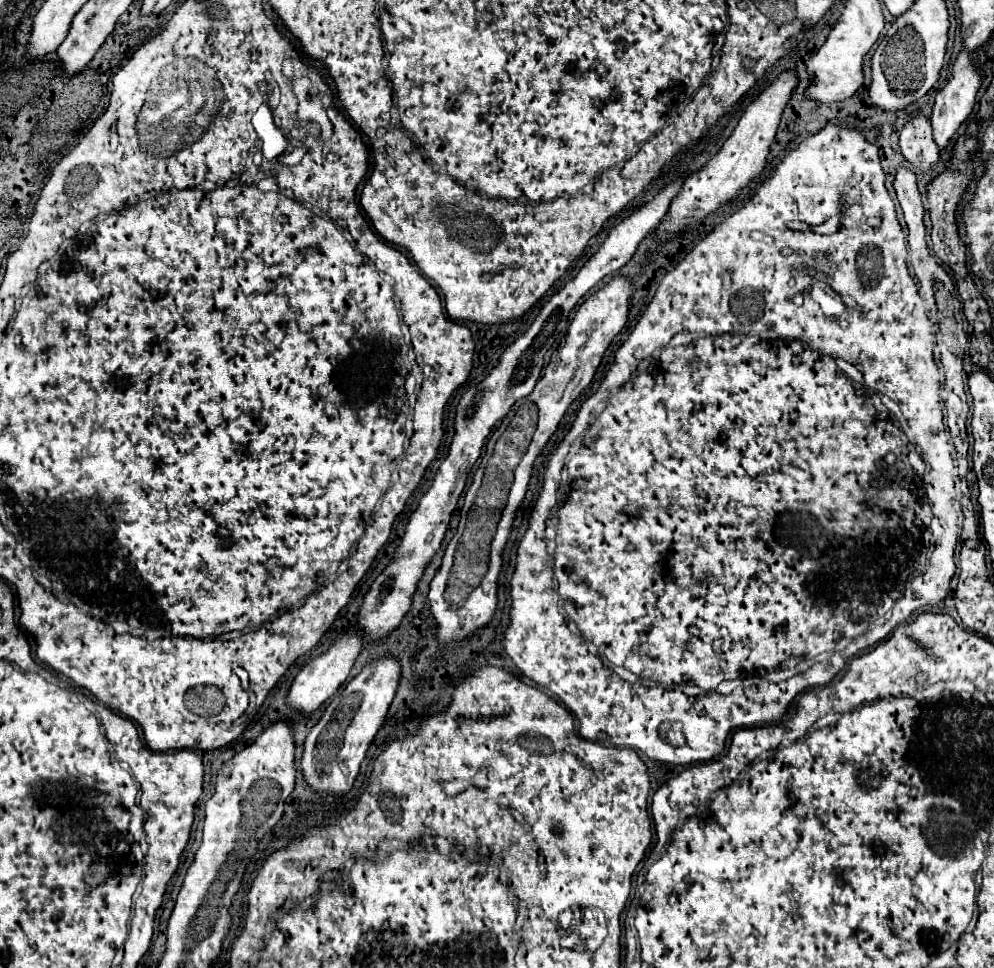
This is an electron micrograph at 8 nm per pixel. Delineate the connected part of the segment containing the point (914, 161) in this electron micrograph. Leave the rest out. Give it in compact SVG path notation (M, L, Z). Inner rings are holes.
M924 114L912 116L900 130L900 150L910 166L930 170L938 164L940 148L932 138L930 118Z

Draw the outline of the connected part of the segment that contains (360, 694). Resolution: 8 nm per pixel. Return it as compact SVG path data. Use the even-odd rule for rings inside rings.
M382 656L366 664L364 670L330 700L322 718L316 722L316 726L312 726L304 742L302 772L312 788L322 788L330 794L342 794L352 788L360 764L366 756L366 750L386 720L400 678L402 678L400 660L396 660L394 656ZM342 762L344 762L344 772L342 772Z

